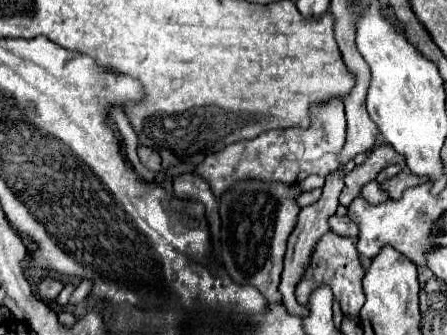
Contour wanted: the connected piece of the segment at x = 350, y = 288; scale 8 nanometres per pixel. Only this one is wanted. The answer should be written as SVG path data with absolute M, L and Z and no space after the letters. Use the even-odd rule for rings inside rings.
M326 233L318 245L316 245L316 251L314 251L314 257L312 257L312 263L306 271L306 275L302 277L302 281L298 283L296 287L296 297L298 297L298 303L300 305L308 305L308 299L312 295L312 291L322 283L326 283L332 293L334 293L334 299L340 303L342 307L342 313L346 317L358 317L360 315L360 309L366 301L364 293L362 293L362 277L364 277L364 267L360 263L360 255L356 251L356 239L354 237L340 237L336 233Z

